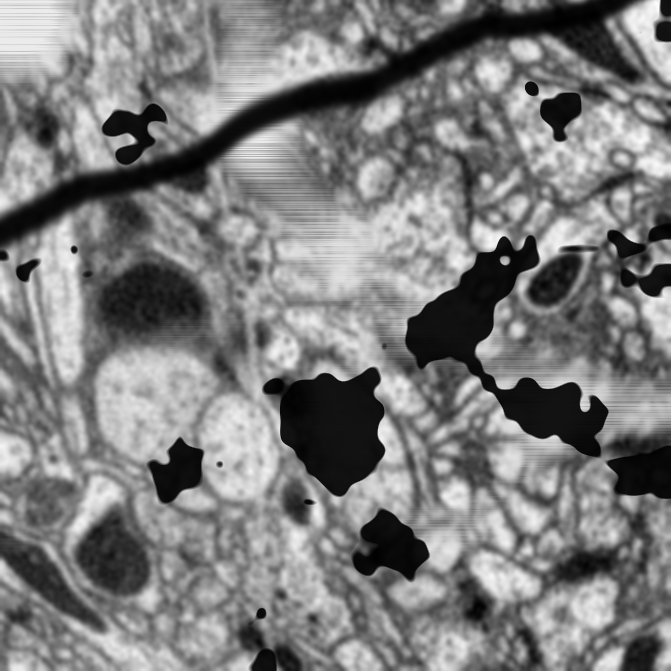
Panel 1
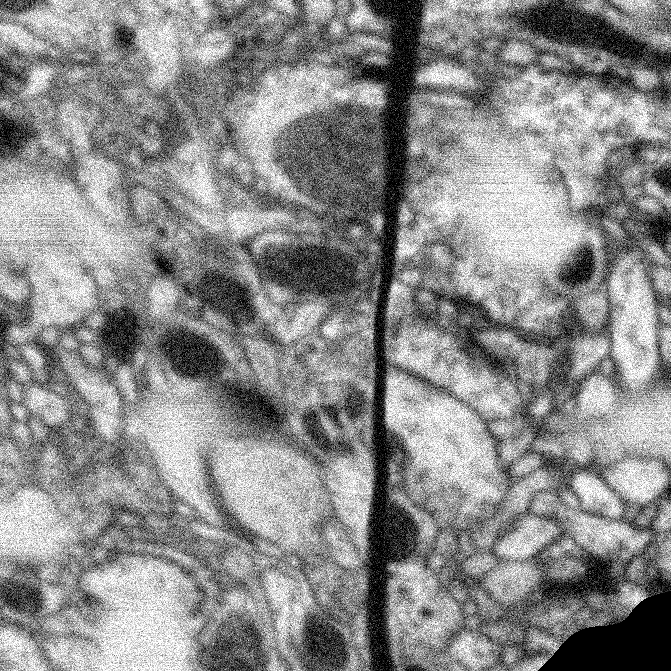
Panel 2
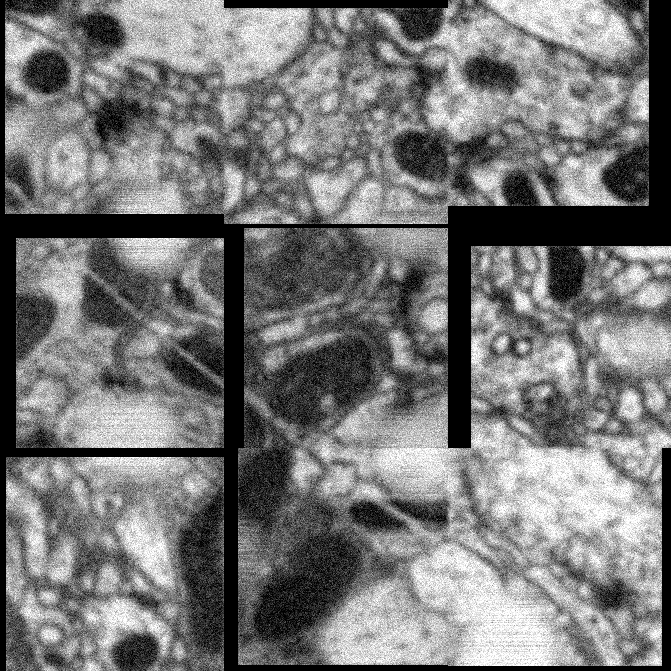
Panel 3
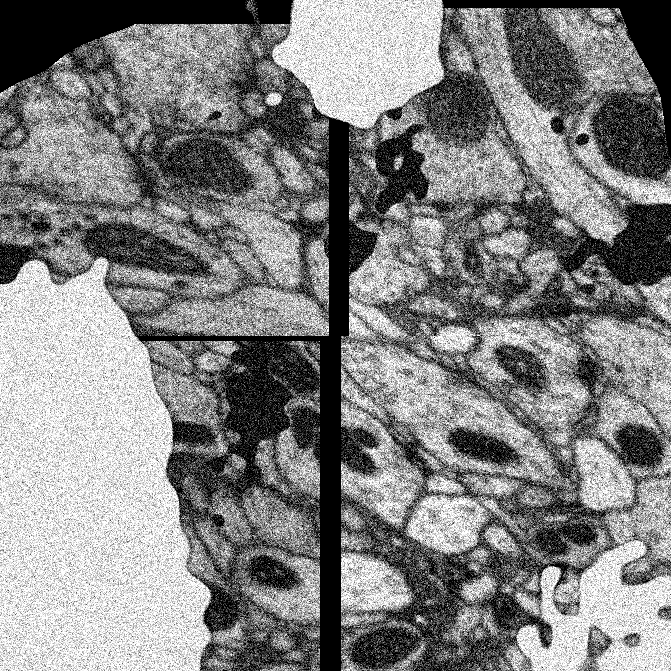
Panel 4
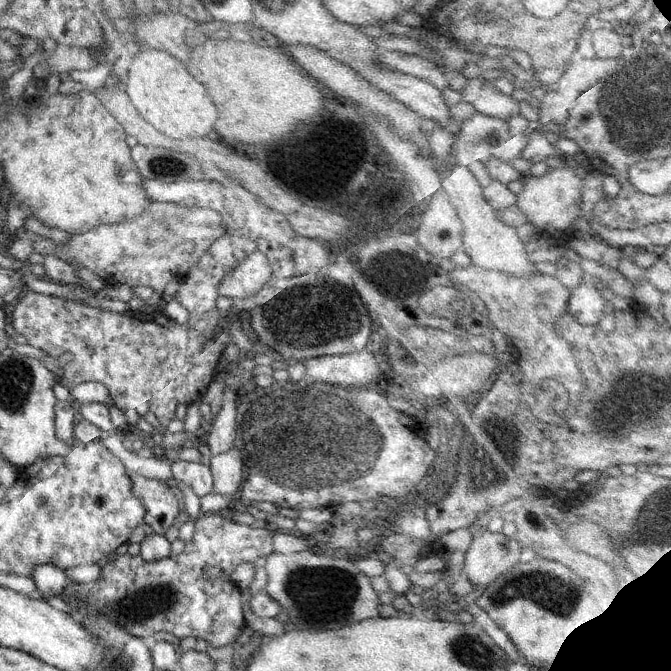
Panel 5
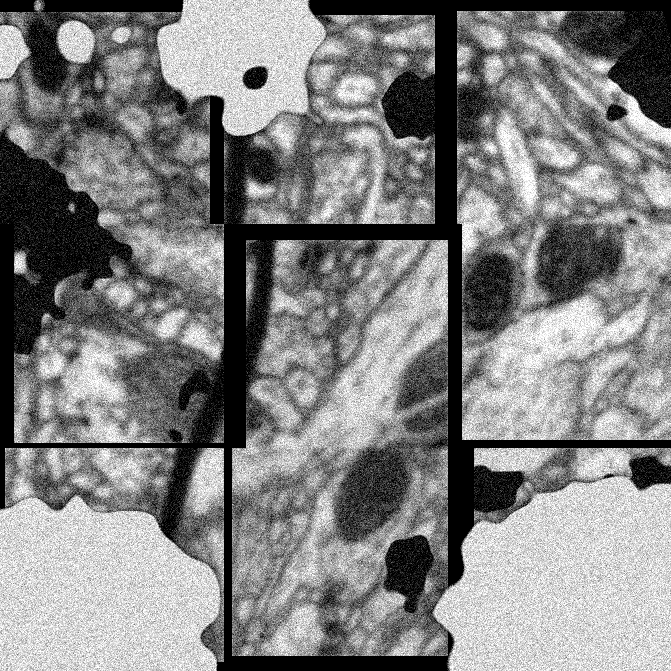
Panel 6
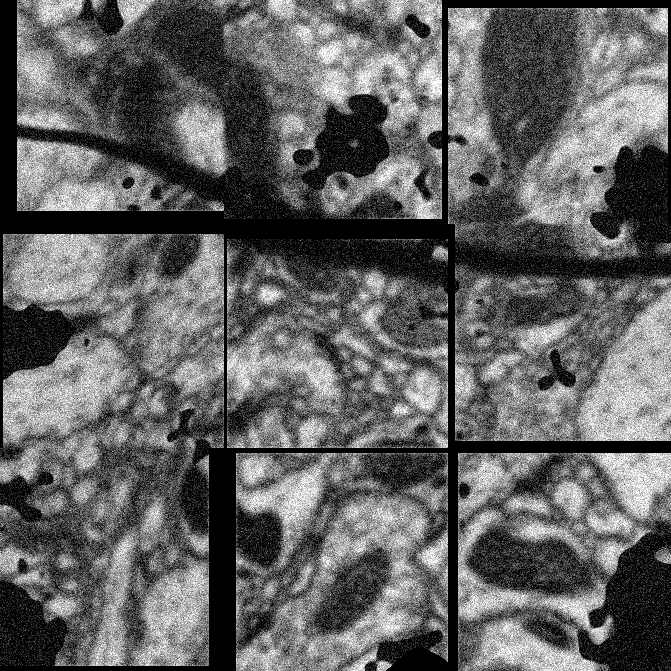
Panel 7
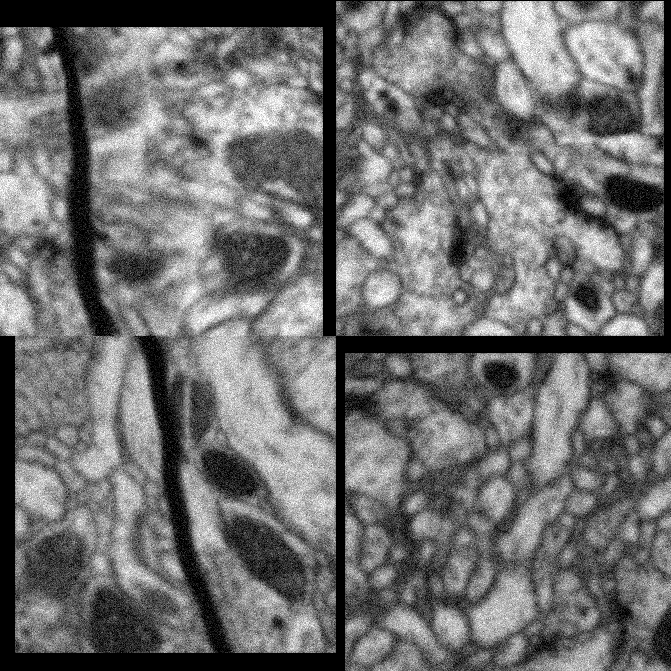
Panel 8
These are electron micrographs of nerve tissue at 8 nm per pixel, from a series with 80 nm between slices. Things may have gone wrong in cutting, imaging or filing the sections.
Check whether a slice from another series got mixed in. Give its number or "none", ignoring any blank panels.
4

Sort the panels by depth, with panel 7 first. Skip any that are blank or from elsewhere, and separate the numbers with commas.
7, 3, 5, 1, 2, 8, 6

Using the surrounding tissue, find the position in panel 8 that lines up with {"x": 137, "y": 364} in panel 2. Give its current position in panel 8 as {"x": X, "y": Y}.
{"x": 75, "y": 308}

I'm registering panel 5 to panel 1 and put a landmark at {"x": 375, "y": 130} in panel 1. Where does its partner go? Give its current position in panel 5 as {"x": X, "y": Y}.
{"x": 228, "y": 414}

